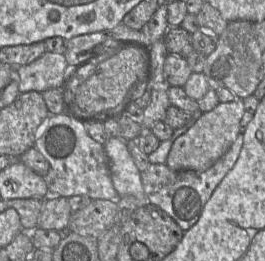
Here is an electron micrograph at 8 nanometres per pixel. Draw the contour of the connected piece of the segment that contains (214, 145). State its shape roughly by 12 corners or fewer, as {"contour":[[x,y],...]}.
{"contour":[[242,100],[219,102],[173,142],[165,164],[206,171],[241,132]]}

